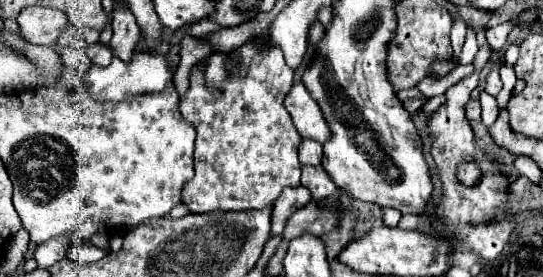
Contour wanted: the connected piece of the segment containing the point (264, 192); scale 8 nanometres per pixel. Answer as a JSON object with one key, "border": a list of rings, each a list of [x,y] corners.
{"border":[[[262,37],[262,41],[258,41],[258,43],[262,45],[262,51],[260,51],[256,57],[252,57],[252,61],[250,61],[250,65],[246,67],[246,73],[244,73],[244,75],[240,73],[240,69],[242,69],[242,55],[240,55],[240,47],[232,49],[230,53],[226,53],[226,61],[228,61],[228,65],[226,65],[226,69],[228,69],[228,79],[226,79],[226,81],[224,81],[218,89],[212,89],[210,85],[206,85],[206,77],[204,77],[204,67],[202,67],[202,63],[194,65],[194,67],[192,67],[192,71],[190,71],[190,89],[186,91],[186,95],[182,95],[182,97],[180,97],[180,103],[178,103],[178,111],[182,113],[182,117],[184,117],[186,121],[190,121],[190,123],[194,125],[194,129],[196,129],[196,147],[194,147],[194,177],[192,177],[190,181],[186,181],[186,183],[184,183],[184,187],[182,187],[182,203],[188,207],[188,211],[190,211],[190,213],[264,209],[264,207],[272,205],[272,203],[280,197],[280,193],[282,193],[282,189],[284,189],[284,187],[298,187],[298,185],[300,185],[298,145],[300,145],[300,141],[302,141],[302,139],[298,137],[298,131],[294,129],[294,125],[292,125],[292,121],[290,121],[290,115],[286,113],[286,109],[284,109],[284,105],[282,105],[282,101],[284,101],[286,93],[290,91],[290,85],[294,83],[294,81],[292,81],[294,71],[286,65],[282,51],[280,51],[280,49],[278,49],[272,41],[268,41],[268,39],[264,39],[264,37]]]}

